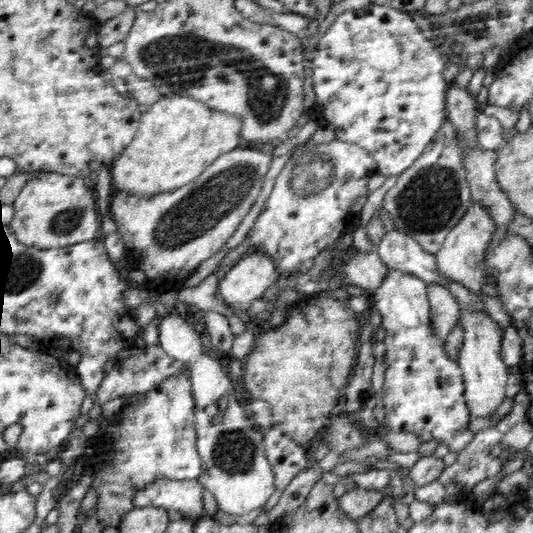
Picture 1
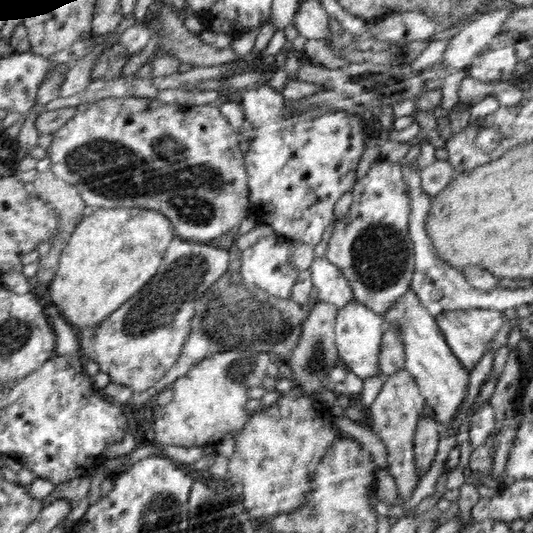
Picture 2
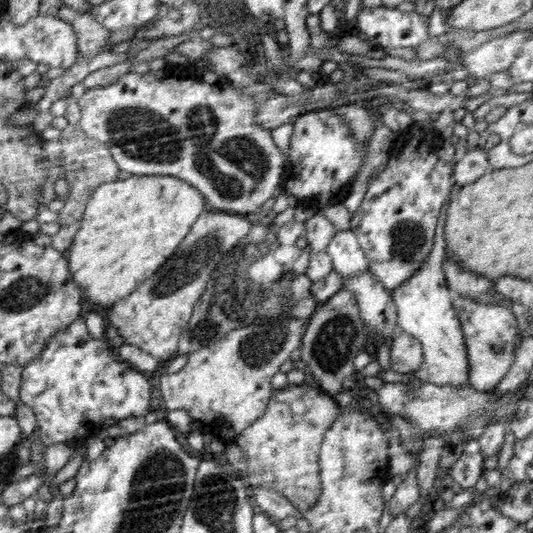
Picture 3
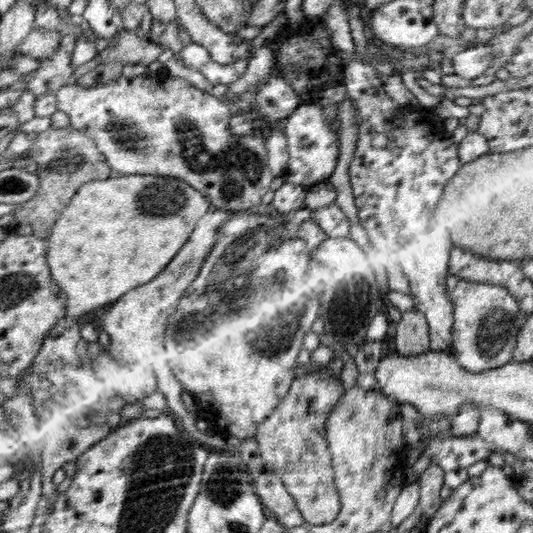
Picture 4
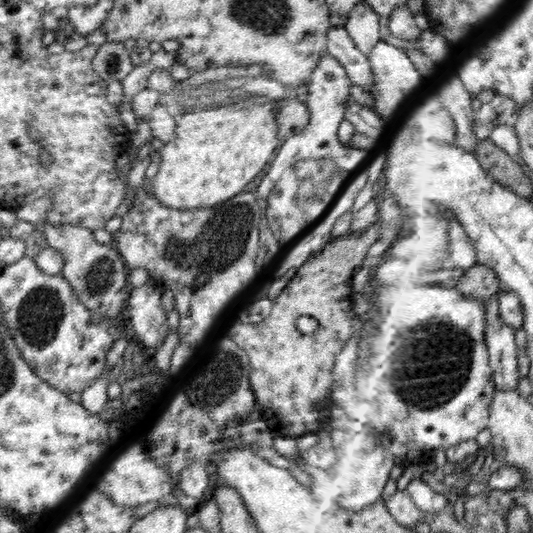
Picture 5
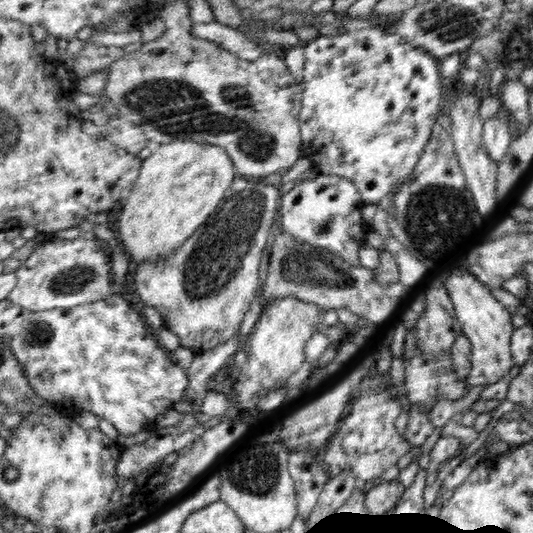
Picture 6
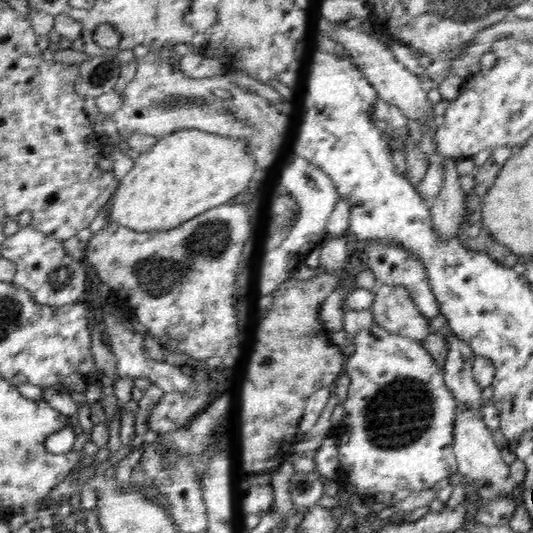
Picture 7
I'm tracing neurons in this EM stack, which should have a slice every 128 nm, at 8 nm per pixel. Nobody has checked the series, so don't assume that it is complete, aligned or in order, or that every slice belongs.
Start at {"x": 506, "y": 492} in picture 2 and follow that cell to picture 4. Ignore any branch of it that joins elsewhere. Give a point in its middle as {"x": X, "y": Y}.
{"x": 530, "y": 478}

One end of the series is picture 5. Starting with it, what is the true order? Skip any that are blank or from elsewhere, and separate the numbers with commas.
5, 7, 1, 6, 2, 3, 4

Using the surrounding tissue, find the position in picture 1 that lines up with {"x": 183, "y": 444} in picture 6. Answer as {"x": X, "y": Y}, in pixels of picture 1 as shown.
{"x": 142, "y": 384}

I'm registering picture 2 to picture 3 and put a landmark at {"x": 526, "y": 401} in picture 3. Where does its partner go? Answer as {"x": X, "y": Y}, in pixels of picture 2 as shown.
{"x": 514, "y": 400}

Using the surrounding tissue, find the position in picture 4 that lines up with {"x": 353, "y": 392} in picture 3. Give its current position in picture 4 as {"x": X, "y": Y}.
{"x": 364, "y": 369}

